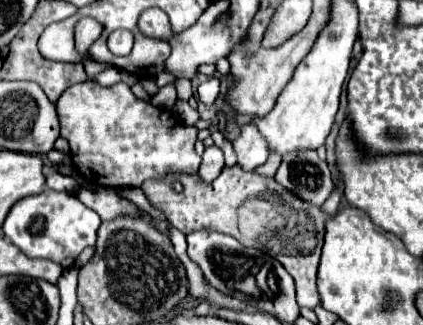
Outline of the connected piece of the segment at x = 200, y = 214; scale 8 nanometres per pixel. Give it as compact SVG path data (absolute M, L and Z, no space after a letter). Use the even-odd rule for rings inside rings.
M238 165L224 167L210 189L200 183L198 175L180 175L178 179L182 179L184 183L182 193L172 191L172 177L164 181L146 181L142 185L142 191L146 193L150 205L162 211L178 231L182 231L184 235L200 229L222 231L236 237L246 247L266 249L266 253L278 259L294 277L298 305L314 309L322 303L316 285L316 271L324 243L324 223L328 219L326 213L310 203L300 201L290 191L280 187L274 179L264 179L256 173L242 171ZM244 215L252 219L246 229L242 227Z

